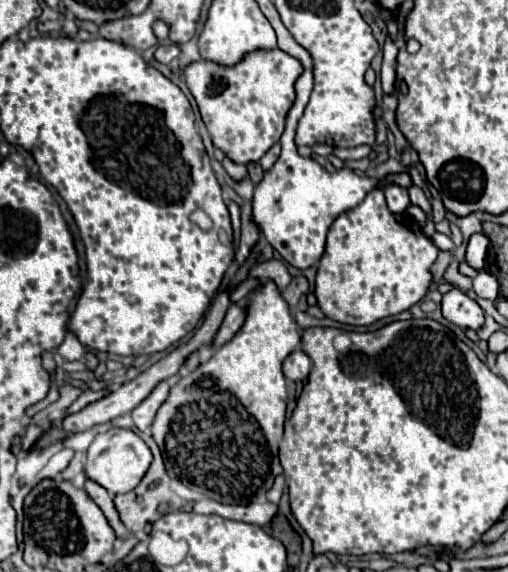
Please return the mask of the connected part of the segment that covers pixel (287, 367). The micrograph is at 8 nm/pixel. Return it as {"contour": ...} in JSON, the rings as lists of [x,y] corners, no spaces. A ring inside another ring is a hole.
{"contour":[[[296,349],[284,359],[284,377],[290,381],[306,381],[310,373],[310,357]]]}

